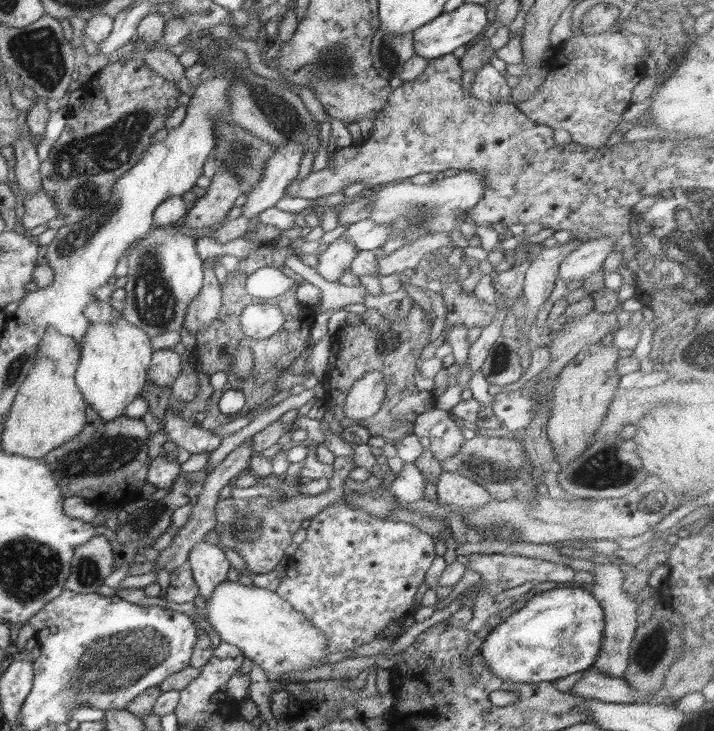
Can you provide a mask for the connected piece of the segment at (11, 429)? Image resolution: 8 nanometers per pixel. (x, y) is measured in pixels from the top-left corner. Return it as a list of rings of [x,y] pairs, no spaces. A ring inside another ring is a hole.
[[[48,327],[40,346],[36,349],[34,363],[20,388],[17,389],[8,417],[3,421],[1,448],[8,454],[31,459],[44,458],[48,452],[76,438],[85,425],[85,412],[89,408],[82,392],[75,382],[75,372],[79,363],[81,348],[72,337],[63,335],[54,327]]]

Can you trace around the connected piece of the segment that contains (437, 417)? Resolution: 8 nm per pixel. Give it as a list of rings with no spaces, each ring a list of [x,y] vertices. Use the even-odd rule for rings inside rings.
[[[431,408],[418,414],[412,422],[410,433],[430,439],[429,449],[440,464],[460,451],[467,440],[462,435],[462,426],[456,423],[450,411]]]

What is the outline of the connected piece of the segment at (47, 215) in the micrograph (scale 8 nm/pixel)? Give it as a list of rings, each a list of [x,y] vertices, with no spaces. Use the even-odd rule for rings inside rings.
[[[43,190],[25,197],[24,208],[24,214],[22,214],[19,224],[21,231],[46,224],[48,220],[58,216],[58,208],[54,204],[54,199]]]

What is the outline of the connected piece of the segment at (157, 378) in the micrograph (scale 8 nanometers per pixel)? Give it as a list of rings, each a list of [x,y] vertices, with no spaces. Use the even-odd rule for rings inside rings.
[[[156,349],[147,368],[147,378],[152,384],[171,387],[181,371],[182,355],[173,349]]]

